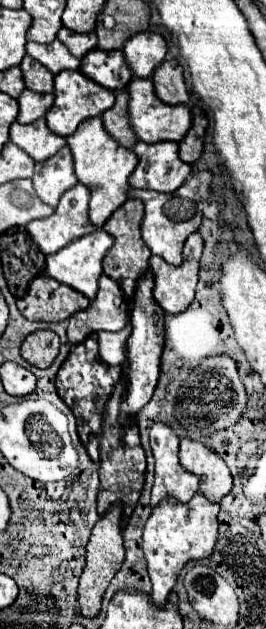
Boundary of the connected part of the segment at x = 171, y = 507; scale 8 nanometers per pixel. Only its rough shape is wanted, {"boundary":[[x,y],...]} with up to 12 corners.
{"boundary":[[201,492],[157,504],[143,552],[163,606],[179,570],[217,542],[219,504]]}

